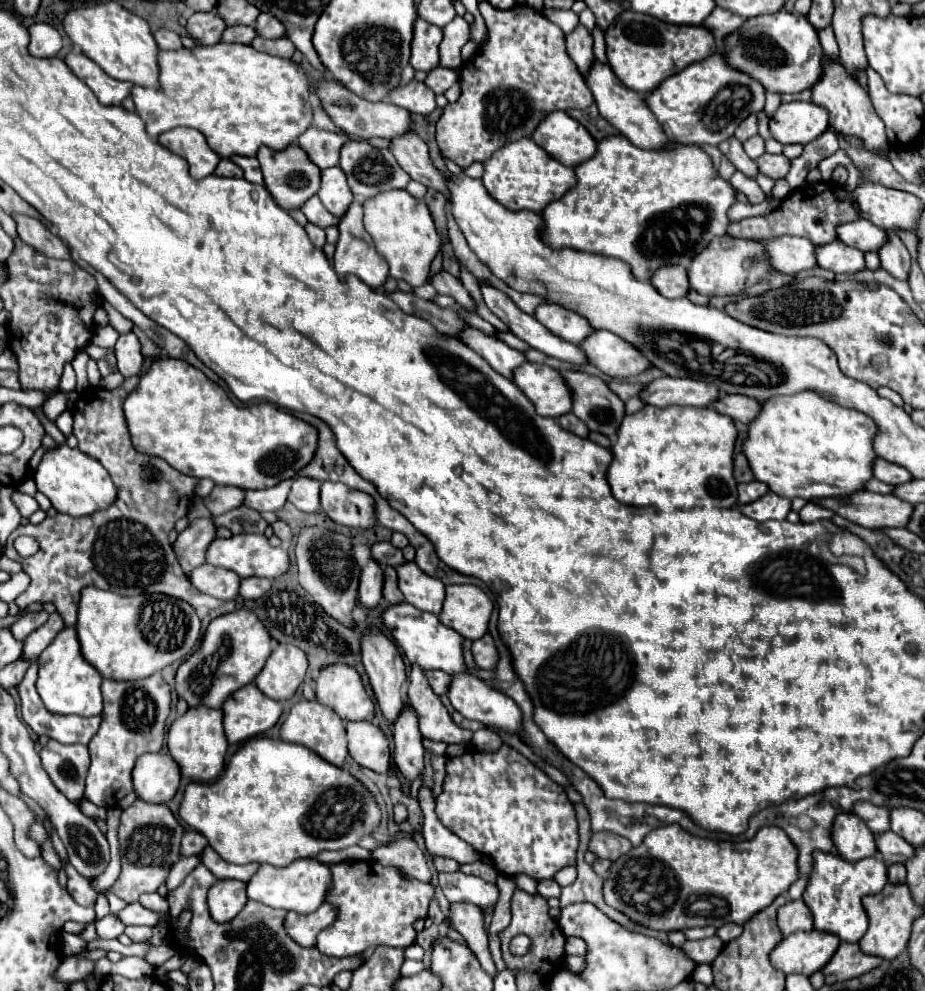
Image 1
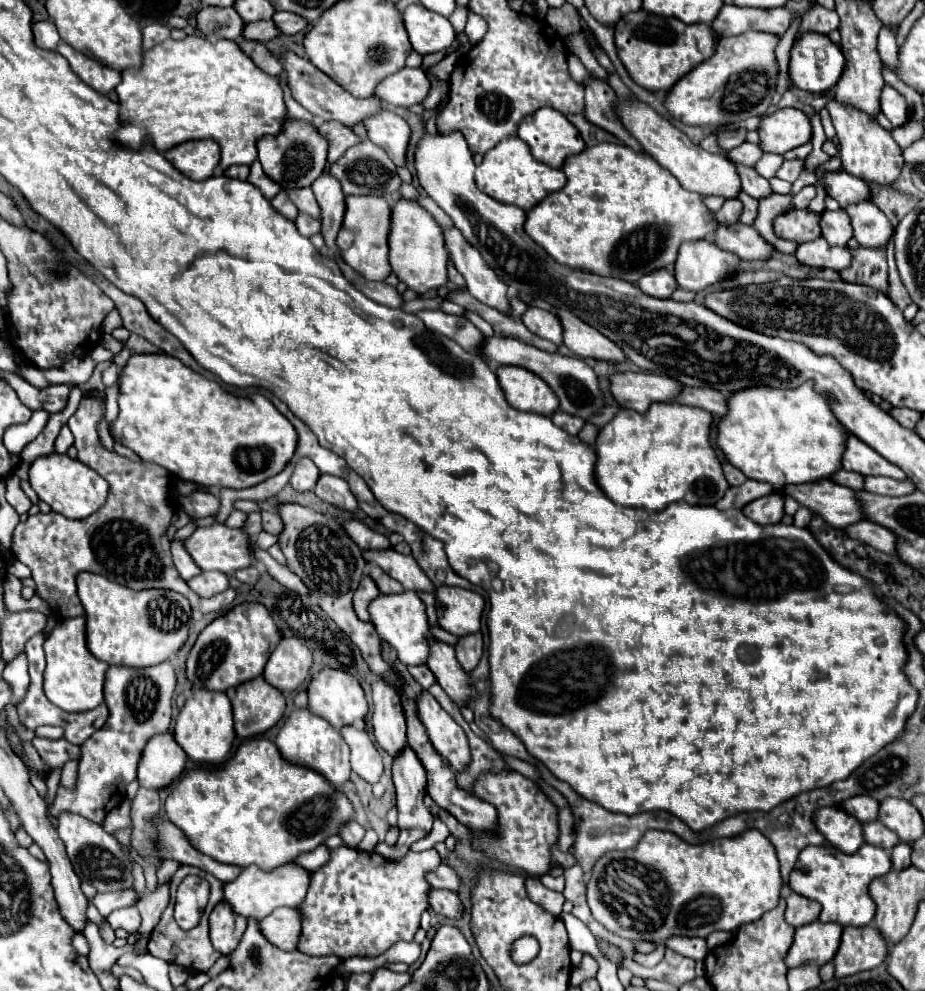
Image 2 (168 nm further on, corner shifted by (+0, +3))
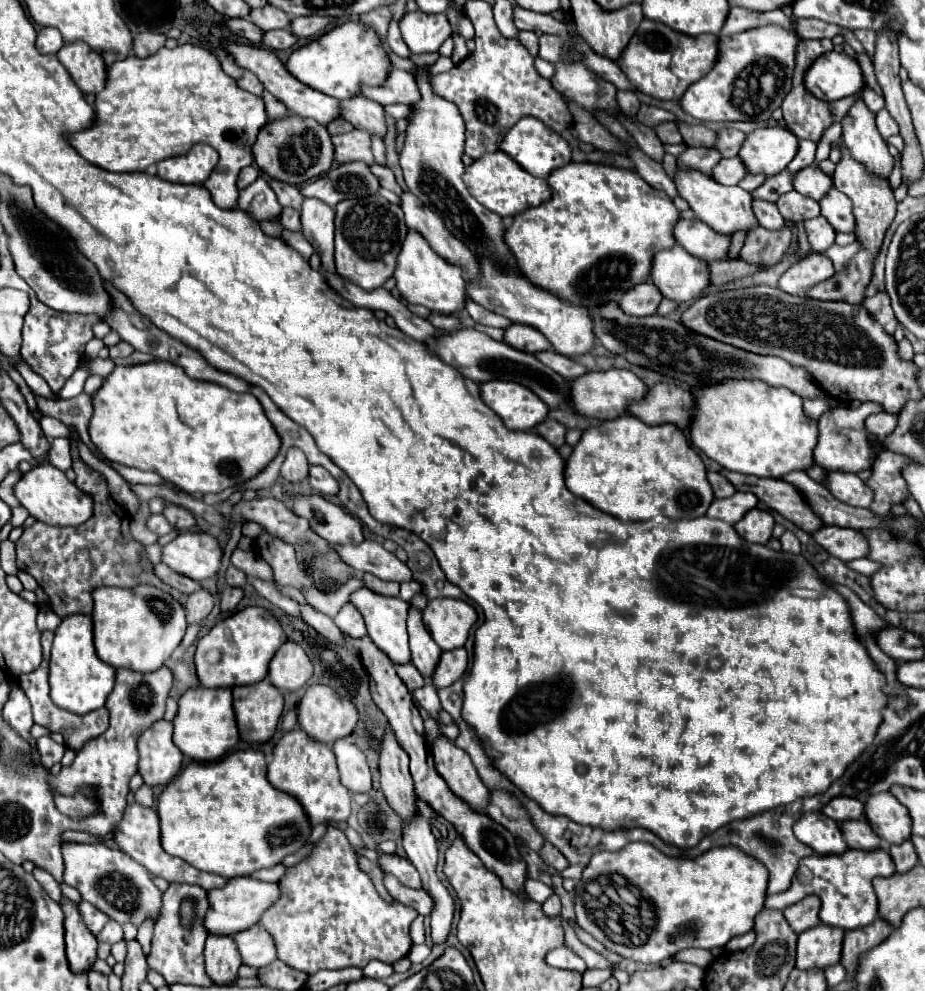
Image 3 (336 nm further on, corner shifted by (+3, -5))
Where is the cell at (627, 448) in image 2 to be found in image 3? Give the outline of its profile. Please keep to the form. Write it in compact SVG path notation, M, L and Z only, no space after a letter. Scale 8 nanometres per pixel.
M631 414L619 416L619 420L605 420L601 426L587 428L583 432L567 460L565 484L575 496L585 498L601 512L607 512L625 522L653 520L657 514L669 518L699 518L705 516L707 508L715 500L713 488L707 480L705 464L687 442L683 430L679 430L675 424L649 426Z

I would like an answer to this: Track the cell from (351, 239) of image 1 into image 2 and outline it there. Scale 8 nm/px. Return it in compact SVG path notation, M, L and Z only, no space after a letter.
M346 196L346 214L338 232L338 248L348 266L366 280L386 280L390 274L388 262L388 232L390 232L390 202L380 196Z

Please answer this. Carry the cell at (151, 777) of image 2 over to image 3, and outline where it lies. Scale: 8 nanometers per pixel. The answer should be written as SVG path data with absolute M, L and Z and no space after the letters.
M159 720L147 732L143 732L139 738L139 774L141 774L143 782L151 788L169 784L181 770L183 754L179 752L179 748L175 748L171 736L173 736L173 724L167 720Z

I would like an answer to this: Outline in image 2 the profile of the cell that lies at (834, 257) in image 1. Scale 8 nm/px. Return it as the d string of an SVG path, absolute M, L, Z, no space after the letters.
M818 238L812 242L804 242L796 250L796 258L800 264L810 268L832 268L842 270L850 264L850 250L840 246L828 246L826 240Z

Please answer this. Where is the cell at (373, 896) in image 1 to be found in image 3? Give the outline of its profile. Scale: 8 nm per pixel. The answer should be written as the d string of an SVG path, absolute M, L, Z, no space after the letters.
M329 826L327 834L315 844L315 850L301 860L297 866L287 868L283 880L279 880L281 896L269 908L261 924L271 932L277 942L277 956L287 966L297 968L307 974L315 974L323 968L337 970L345 966L359 966L365 968L369 960L383 960L393 964L399 958L405 958L411 950L411 936L409 926L417 918L417 912L399 900L385 902L379 892L375 890L371 878L357 866L357 856L345 836L343 830Z

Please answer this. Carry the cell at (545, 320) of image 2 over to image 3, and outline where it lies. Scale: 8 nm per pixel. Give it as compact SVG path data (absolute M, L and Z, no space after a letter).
M511 324L505 330L505 342L511 344L513 348L523 348L531 354L551 348L551 342L539 330L527 324Z

